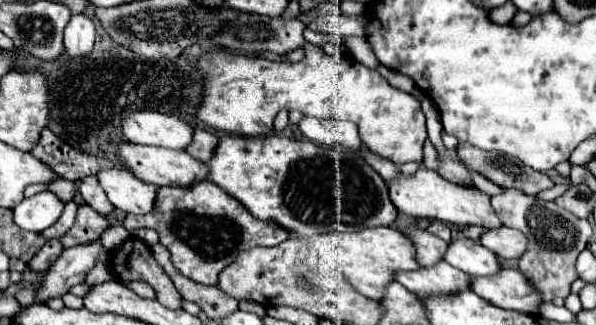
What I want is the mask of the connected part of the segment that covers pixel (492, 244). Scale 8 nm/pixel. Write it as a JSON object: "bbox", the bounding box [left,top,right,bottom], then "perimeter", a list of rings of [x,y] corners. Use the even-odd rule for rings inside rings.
{"bbox":[482,226,528,258],"perimeter":[[[500,226],[482,234],[482,246],[500,258],[522,258],[522,254],[528,250],[528,240],[520,230]]]}

